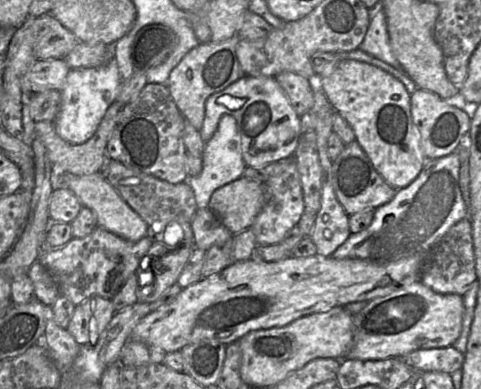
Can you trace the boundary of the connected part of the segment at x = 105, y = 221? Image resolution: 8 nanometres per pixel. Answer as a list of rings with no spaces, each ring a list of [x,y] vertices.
[[[99,172],[90,175],[63,175],[63,186],[71,190],[80,200],[82,206],[90,208],[96,216],[97,225],[118,236],[136,242],[147,236],[147,224],[122,199],[117,190],[108,182],[107,178]]]

